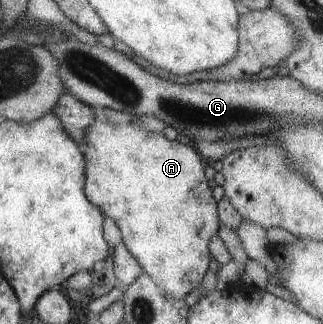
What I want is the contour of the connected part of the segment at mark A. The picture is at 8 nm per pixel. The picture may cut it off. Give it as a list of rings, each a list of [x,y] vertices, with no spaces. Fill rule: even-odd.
[[[99,115],[94,123],[86,128],[82,147],[84,148],[84,159],[86,160],[84,193],[87,200],[99,207],[105,217],[112,218],[117,223],[119,230],[122,232],[122,242],[127,247],[127,250],[137,258],[137,262],[141,265],[143,272],[151,277],[151,280],[160,288],[165,298],[173,301],[185,299],[191,290],[196,290],[201,285],[203,277],[207,274],[209,264],[213,260],[210,242],[212,237],[218,236],[221,228],[220,218],[218,217],[218,202],[213,198],[212,189],[209,187],[205,172],[203,171],[205,165],[203,165],[199,157],[199,151],[196,146],[191,145],[182,138],[175,139],[174,141],[168,140],[162,132],[151,132],[137,124],[115,124],[108,121],[106,117]]]

